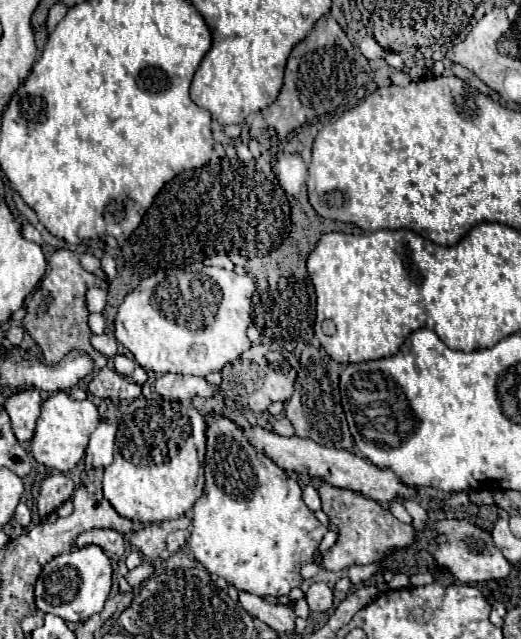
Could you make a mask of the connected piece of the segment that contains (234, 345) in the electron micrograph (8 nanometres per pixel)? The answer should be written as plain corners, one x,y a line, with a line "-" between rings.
187,265
185,269
159,271
139,283
117,309
115,337
135,357
135,361
153,373
179,373
207,377
213,371
221,371
227,363
241,357
251,347
247,327
251,325
251,297
255,283
247,275
237,275
221,267

